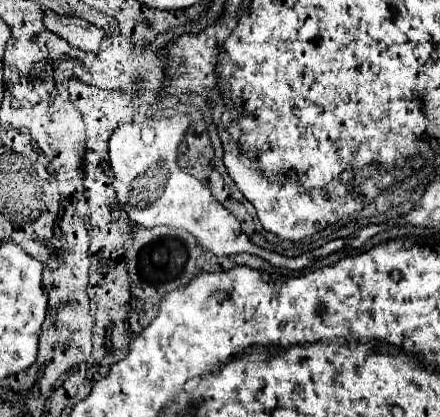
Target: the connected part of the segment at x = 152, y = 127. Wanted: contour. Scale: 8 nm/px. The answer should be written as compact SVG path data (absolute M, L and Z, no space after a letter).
M183 114L183 116L173 116L173 118L147 118L143 122L127 122L117 126L111 136L109 136L109 160L111 160L111 168L115 172L115 192L117 192L117 200L121 202L121 206L125 208L125 212L129 214L129 218L145 228L153 228L153 226L177 226L177 228L185 228L189 232L193 232L193 236L197 238L197 242L203 244L203 248L211 250L217 256L229 256L229 254L241 254L241 252L249 252L266 260L275 267L281 267L293 271L301 271L301 268L307 269L311 264L309 254L303 256L288 258L276 252L255 246L247 234L241 232L239 220L225 210L211 194L211 190L207 188L207 184L203 184L201 180L197 180L195 176L191 176L189 172L185 172L179 164L177 164L177 148L183 140L183 136L187 134L187 128L191 124L191 116Z

